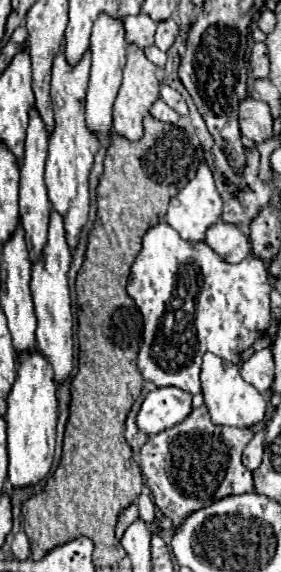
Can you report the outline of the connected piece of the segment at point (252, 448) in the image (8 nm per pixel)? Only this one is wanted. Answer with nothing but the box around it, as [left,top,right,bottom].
[242,432,264,470]

